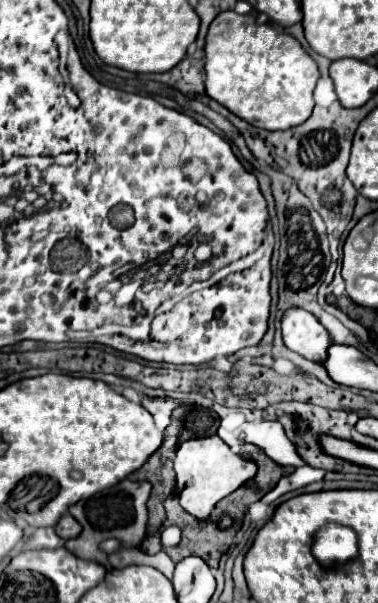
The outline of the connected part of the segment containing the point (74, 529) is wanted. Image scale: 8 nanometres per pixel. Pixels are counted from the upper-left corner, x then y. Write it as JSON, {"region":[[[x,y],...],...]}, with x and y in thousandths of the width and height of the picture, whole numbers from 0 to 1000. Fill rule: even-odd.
{"region":[[[167,852],[167,856],[161,856],[161,862],[156,862],[156,866],[151,866],[151,872],[146,872],[146,882],[151,882],[167,896],[183,896],[183,892],[209,889],[214,872],[204,869],[204,862],[193,862],[193,856]]]}

